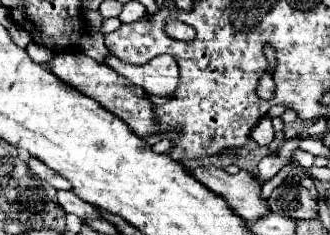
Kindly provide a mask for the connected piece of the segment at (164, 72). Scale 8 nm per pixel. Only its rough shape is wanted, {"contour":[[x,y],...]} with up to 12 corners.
{"contour":[[169,54],[141,66],[109,56],[107,66],[147,94],[171,98],[179,68]]}

